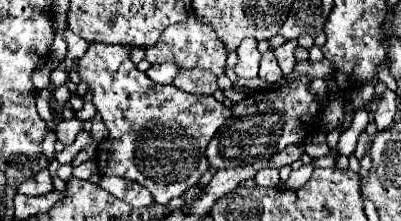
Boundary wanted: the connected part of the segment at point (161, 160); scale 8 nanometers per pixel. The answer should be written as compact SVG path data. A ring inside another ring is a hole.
M91 43L87 53L79 59L81 79L93 89L93 105L101 115L101 121L109 129L109 137L97 147L97 165L101 175L115 175L141 183L153 193L153 199L167 205L173 197L183 195L185 189L199 183L203 171L209 169L205 149L217 129L231 117L231 109L207 95L183 93L173 85L157 85L145 73L137 71L129 59L129 49L121 45Z

